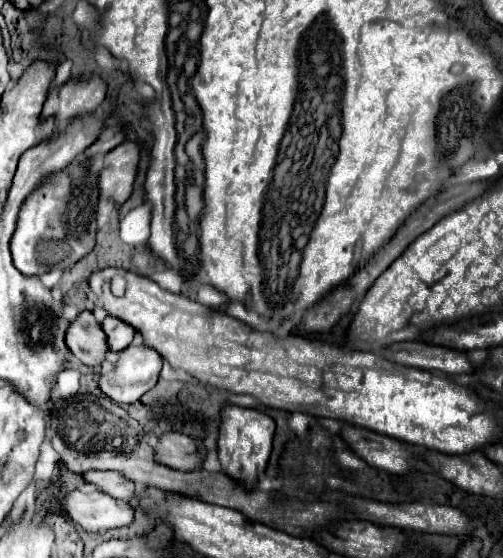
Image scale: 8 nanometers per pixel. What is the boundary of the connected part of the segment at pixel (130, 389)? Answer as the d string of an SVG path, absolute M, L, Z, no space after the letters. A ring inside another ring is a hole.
M131 344L117 354L115 368L101 374L99 388L115 402L137 402L151 390L161 372L161 356L141 344Z

